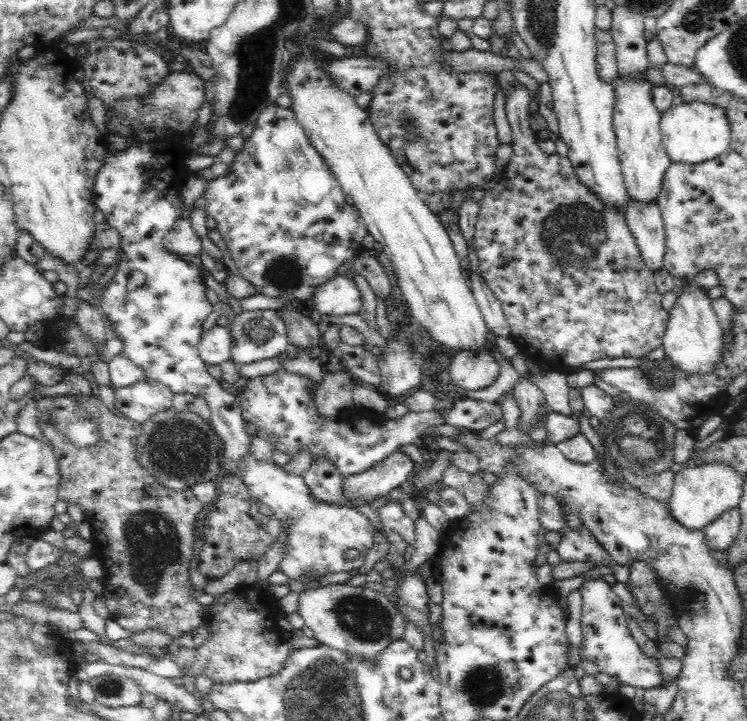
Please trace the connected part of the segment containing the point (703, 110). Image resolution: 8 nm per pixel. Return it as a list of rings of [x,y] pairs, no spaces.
[[[700,101],[672,105],[661,113],[659,122],[662,142],[672,162],[700,164],[716,158],[727,150],[731,141],[731,128],[724,109]]]

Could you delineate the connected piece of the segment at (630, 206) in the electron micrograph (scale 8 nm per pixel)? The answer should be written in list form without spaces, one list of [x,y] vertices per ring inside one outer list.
[[[628,200],[625,220],[638,244],[644,265],[652,272],[662,269],[666,232],[659,205],[656,202],[641,204],[635,200]]]

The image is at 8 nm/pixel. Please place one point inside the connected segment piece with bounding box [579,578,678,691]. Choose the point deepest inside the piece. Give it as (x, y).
(608, 643)

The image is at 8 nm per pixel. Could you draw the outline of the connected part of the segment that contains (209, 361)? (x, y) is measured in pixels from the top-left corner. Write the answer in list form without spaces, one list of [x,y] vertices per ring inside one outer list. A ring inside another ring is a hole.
[[[215,325],[200,337],[197,351],[207,365],[219,365],[230,360],[232,335],[227,327]]]

